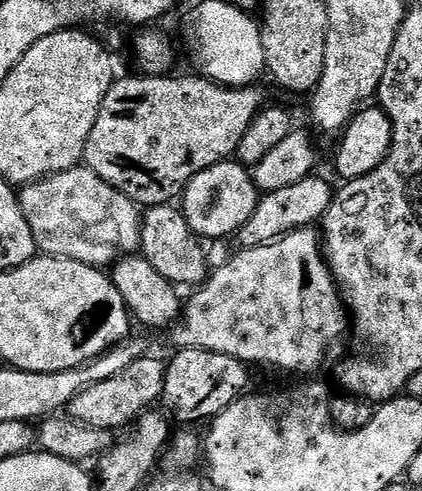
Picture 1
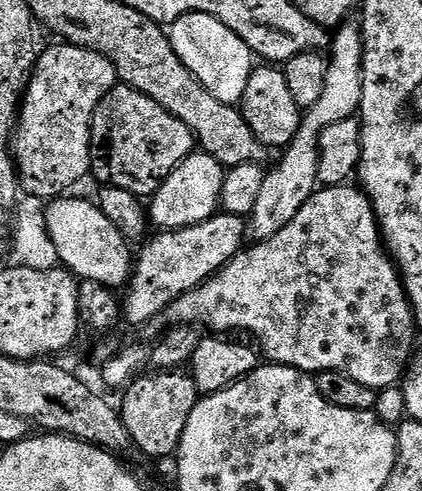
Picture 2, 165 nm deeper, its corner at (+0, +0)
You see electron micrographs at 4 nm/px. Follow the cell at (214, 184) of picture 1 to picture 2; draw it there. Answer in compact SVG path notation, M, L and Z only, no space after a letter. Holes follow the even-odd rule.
M202 150L193 151L191 156L177 166L162 182L162 186L150 198L150 220L157 229L175 230L189 228L198 222L206 222L211 216L217 215L220 208L220 195L224 185L225 167L210 154Z

